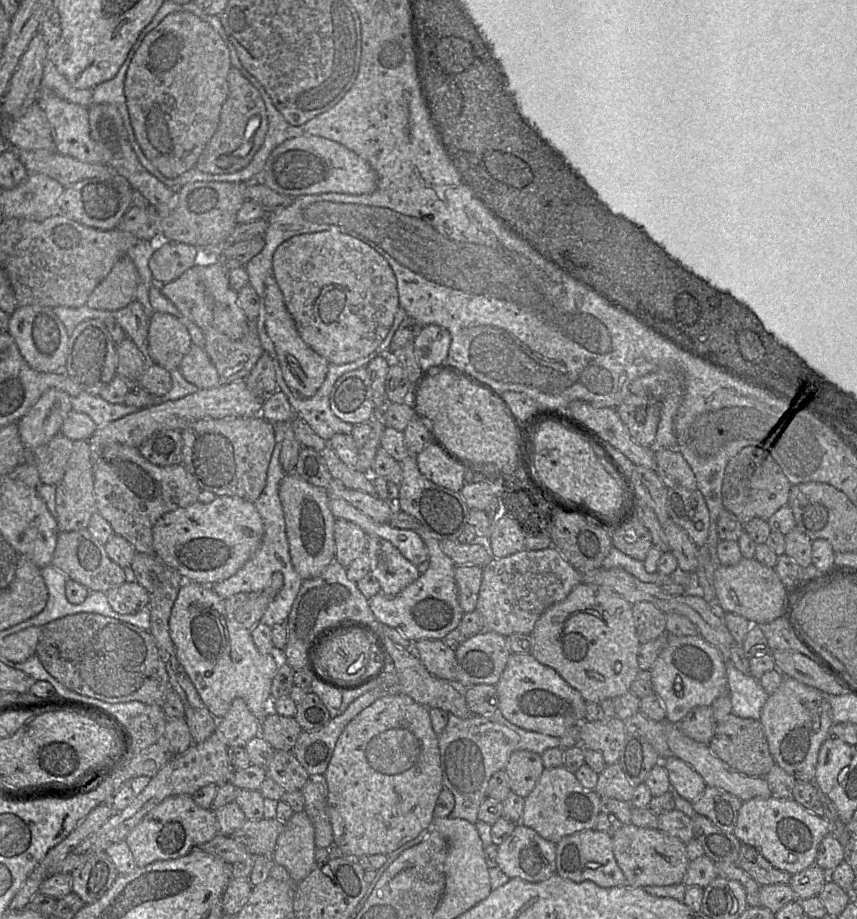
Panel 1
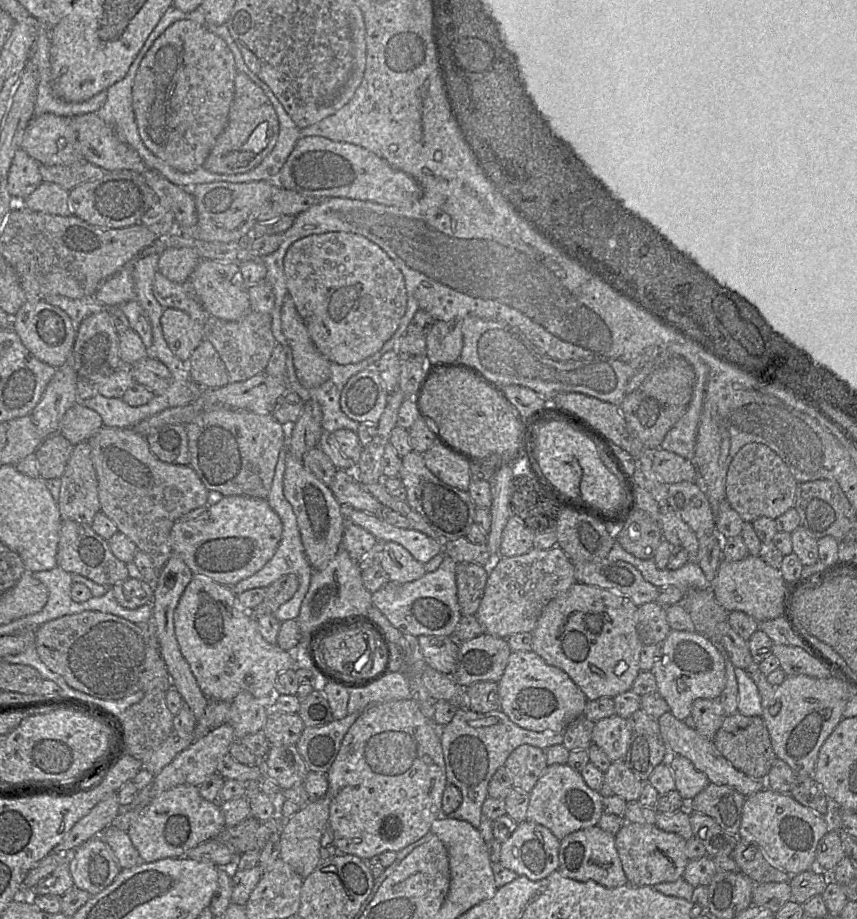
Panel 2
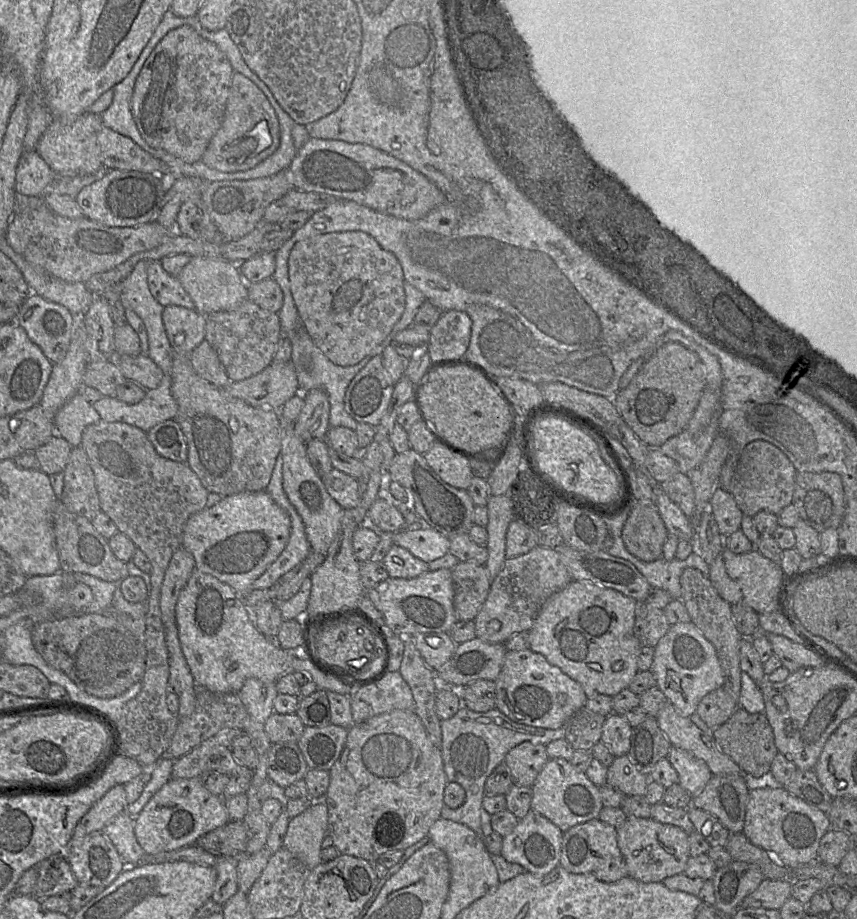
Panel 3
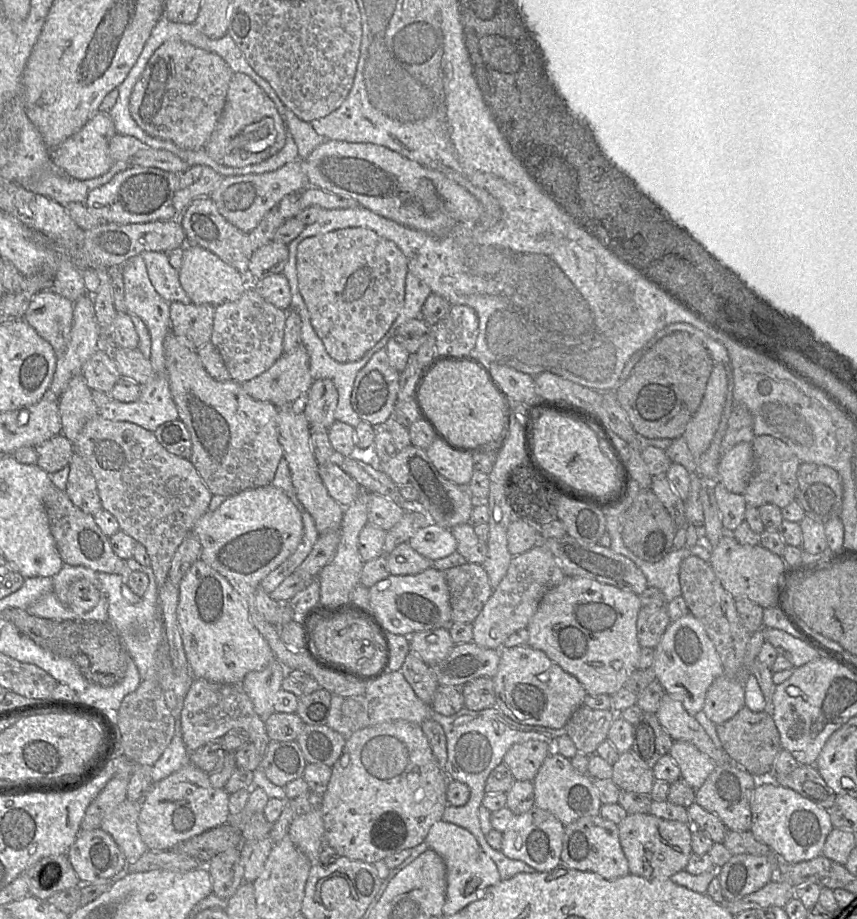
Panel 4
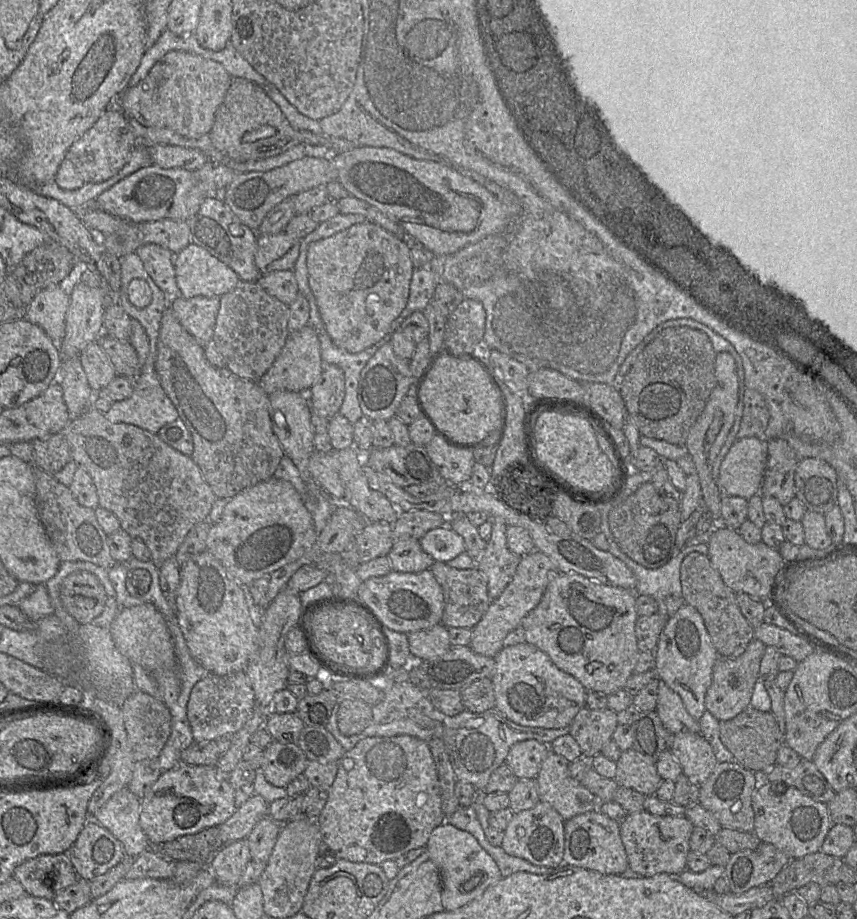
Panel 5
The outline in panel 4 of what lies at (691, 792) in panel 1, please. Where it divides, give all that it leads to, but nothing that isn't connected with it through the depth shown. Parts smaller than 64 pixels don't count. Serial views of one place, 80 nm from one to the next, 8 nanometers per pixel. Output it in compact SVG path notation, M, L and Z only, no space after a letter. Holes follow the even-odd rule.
M674 741L669 755L679 766L681 778L694 790L702 786L716 766L708 755L685 741Z

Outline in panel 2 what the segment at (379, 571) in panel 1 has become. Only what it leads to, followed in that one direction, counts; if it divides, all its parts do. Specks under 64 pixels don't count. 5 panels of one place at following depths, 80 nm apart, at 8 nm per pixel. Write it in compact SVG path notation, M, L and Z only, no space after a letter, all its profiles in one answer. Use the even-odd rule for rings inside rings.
M395 542L384 543L380 565L389 581L399 584L418 580L427 573L424 564L417 561L408 550Z

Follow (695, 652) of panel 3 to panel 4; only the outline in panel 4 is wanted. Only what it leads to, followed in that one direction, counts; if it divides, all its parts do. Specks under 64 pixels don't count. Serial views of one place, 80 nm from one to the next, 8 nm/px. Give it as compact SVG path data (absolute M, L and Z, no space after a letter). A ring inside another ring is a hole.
M691 613L670 623L654 650L652 669L665 692L681 702L686 711L703 727L715 746L722 748L716 732L717 725L707 718L702 709L707 690L724 672L714 644L703 625Z

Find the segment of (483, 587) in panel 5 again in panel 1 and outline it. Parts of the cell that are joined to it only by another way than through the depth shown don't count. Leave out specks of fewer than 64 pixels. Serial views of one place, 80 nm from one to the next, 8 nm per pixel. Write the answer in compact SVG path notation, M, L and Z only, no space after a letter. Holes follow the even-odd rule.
M474 564L457 565L455 581L458 599L464 613L476 609L483 578L483 567Z

